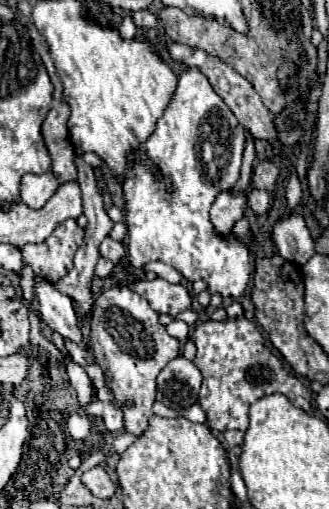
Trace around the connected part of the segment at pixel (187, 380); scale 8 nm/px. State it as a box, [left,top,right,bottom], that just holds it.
[157,356,201,410]

